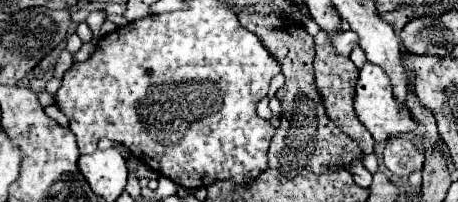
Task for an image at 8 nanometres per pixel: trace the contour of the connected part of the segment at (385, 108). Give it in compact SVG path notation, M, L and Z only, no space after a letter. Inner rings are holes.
M365 61L363 69L359 71L359 87L355 89L353 107L355 107L359 121L369 129L376 142L386 141L389 137L410 133L417 129L417 123L409 117L409 113L399 111L399 103L393 97L391 81L389 81L387 73L379 65L373 65L369 61ZM385 135L389 135L389 137L385 137Z

